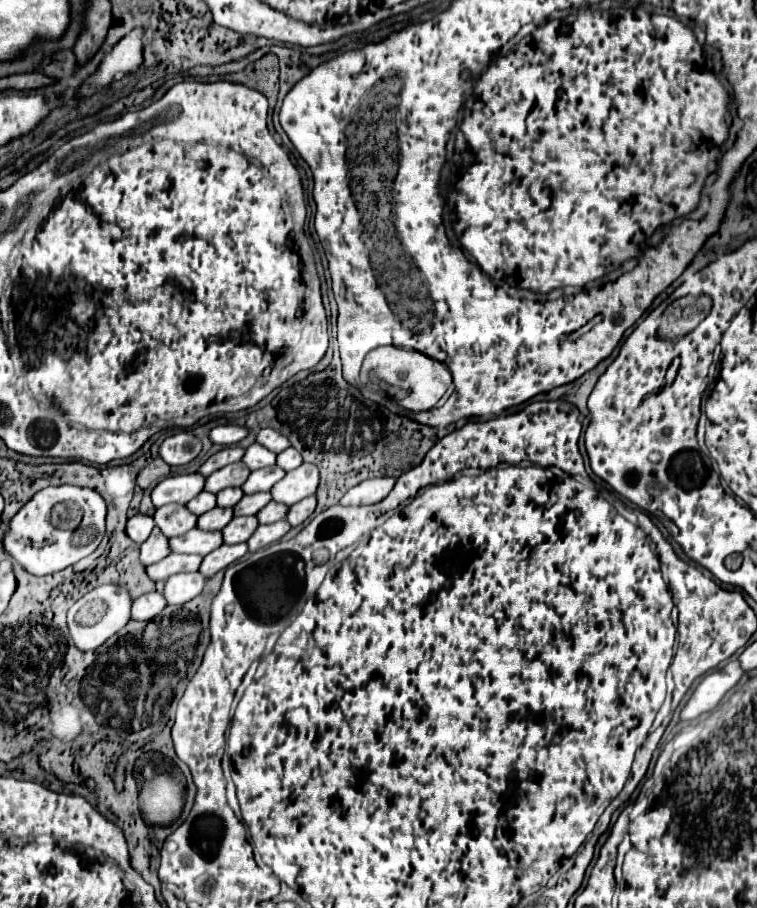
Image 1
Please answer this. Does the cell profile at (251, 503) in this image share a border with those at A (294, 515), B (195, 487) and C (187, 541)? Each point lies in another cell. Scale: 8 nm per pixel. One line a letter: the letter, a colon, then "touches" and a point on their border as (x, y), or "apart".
A: apart
B: apart
C: apart

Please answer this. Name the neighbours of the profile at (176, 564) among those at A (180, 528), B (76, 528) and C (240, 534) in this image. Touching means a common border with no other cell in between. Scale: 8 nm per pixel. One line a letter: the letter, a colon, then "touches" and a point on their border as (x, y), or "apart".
A: apart
B: apart
C: apart

